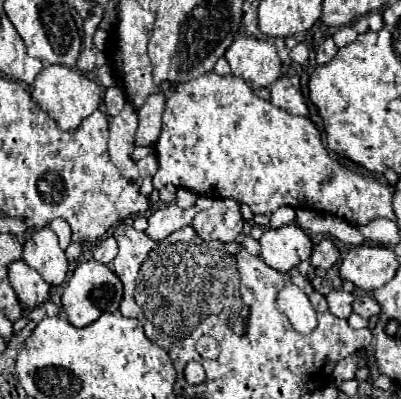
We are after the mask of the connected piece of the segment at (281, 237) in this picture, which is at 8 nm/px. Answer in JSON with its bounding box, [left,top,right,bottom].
[260,224,312,272]

